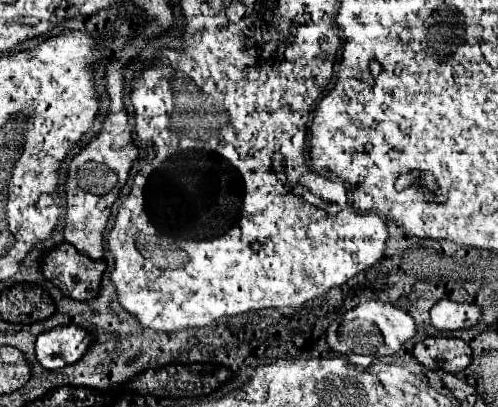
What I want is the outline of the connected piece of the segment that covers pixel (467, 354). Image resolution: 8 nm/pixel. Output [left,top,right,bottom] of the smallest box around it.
[414,338,472,372]

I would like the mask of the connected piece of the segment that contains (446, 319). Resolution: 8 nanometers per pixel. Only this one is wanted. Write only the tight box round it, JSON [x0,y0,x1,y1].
[430,300,482,332]

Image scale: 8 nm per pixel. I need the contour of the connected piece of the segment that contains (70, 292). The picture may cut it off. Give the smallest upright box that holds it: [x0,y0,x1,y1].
[42,242,106,300]

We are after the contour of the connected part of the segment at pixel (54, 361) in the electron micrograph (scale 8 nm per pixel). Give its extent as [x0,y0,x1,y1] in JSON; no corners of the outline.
[36,326,92,370]

